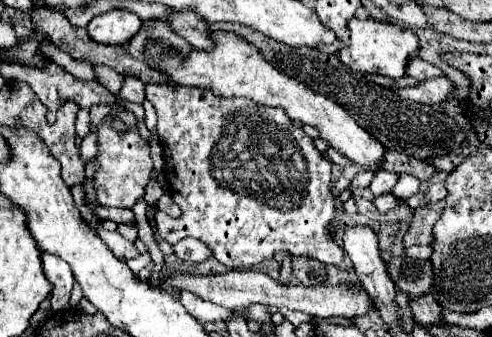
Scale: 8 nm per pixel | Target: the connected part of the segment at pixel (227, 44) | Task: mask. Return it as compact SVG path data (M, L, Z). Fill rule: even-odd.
M215 31L213 33L215 47L213 49L193 49L185 61L177 57L169 57L165 63L161 63L161 55L165 53L163 45L149 45L145 53L145 61L151 67L161 67L167 71L177 83L181 85L191 85L191 87L209 87L213 93L221 97L247 97L259 105L273 105L281 107L293 121L301 121L303 125L311 125L319 131L319 137L339 153L343 153L347 159L353 163L361 165L363 169L369 169L377 173L383 165L385 159L385 145L381 145L371 133L367 133L363 127L357 125L357 121L335 101L329 97L315 93L301 81L285 75L277 67L273 67L257 47L253 47L247 39L235 35L235 33L225 33L225 31Z

